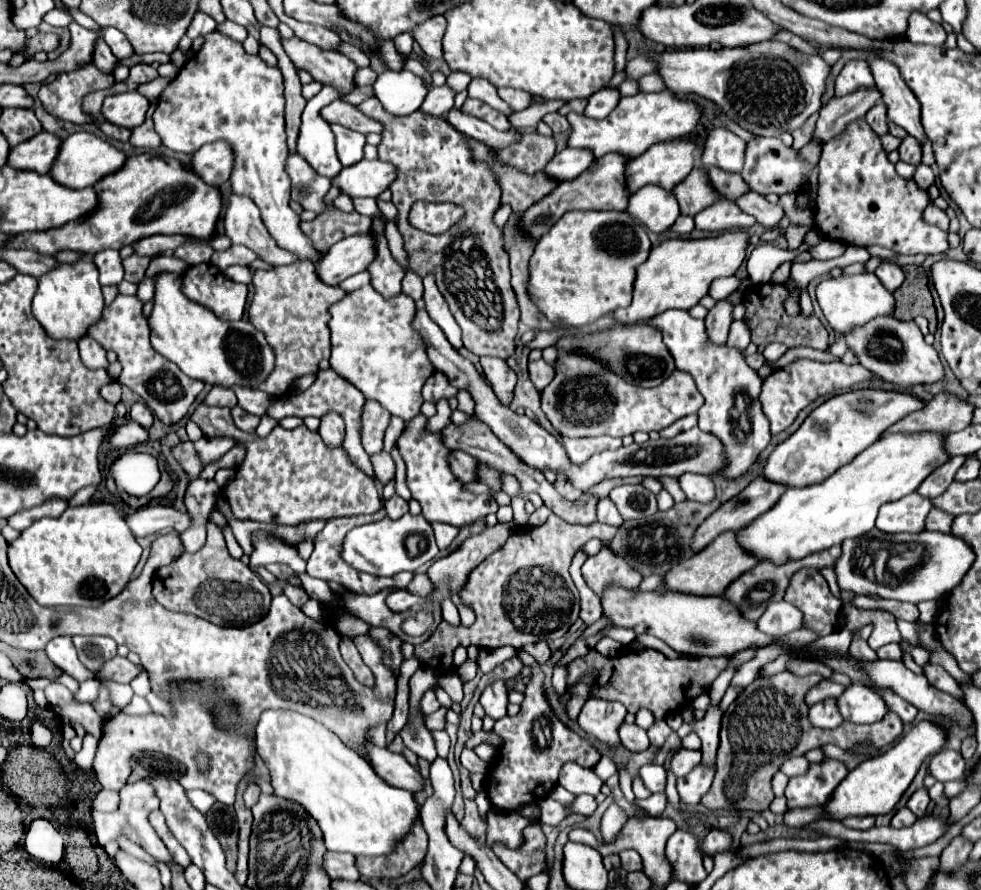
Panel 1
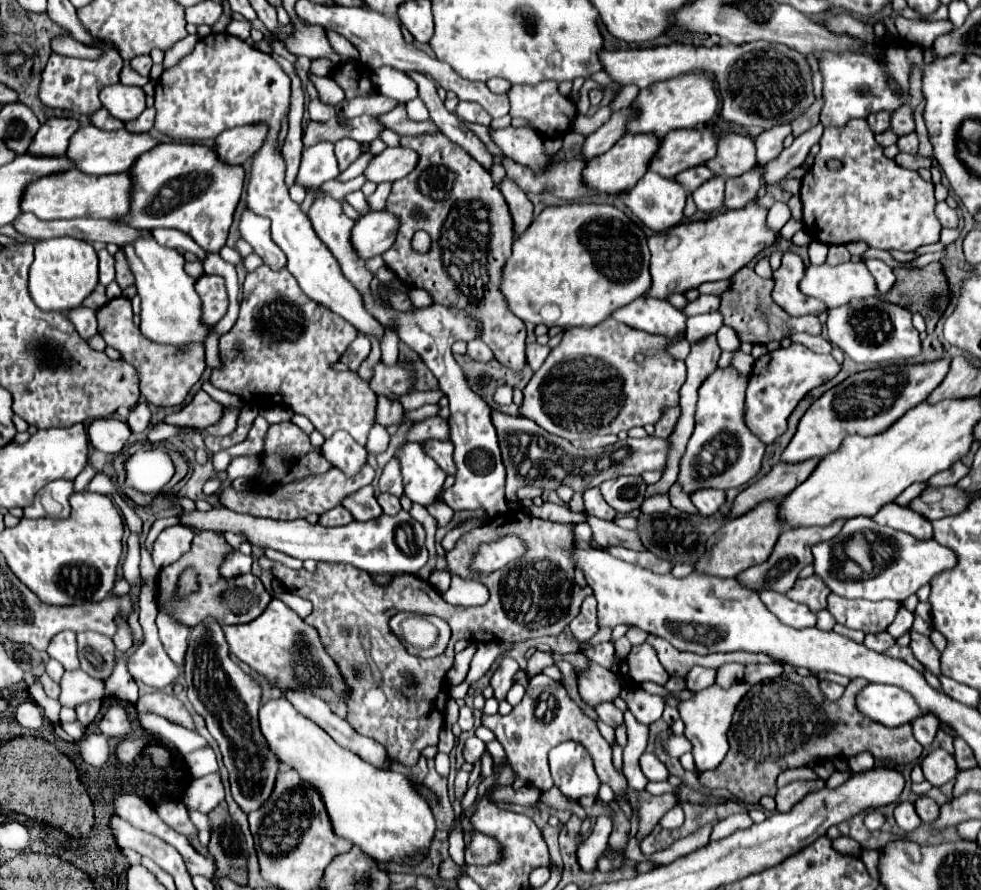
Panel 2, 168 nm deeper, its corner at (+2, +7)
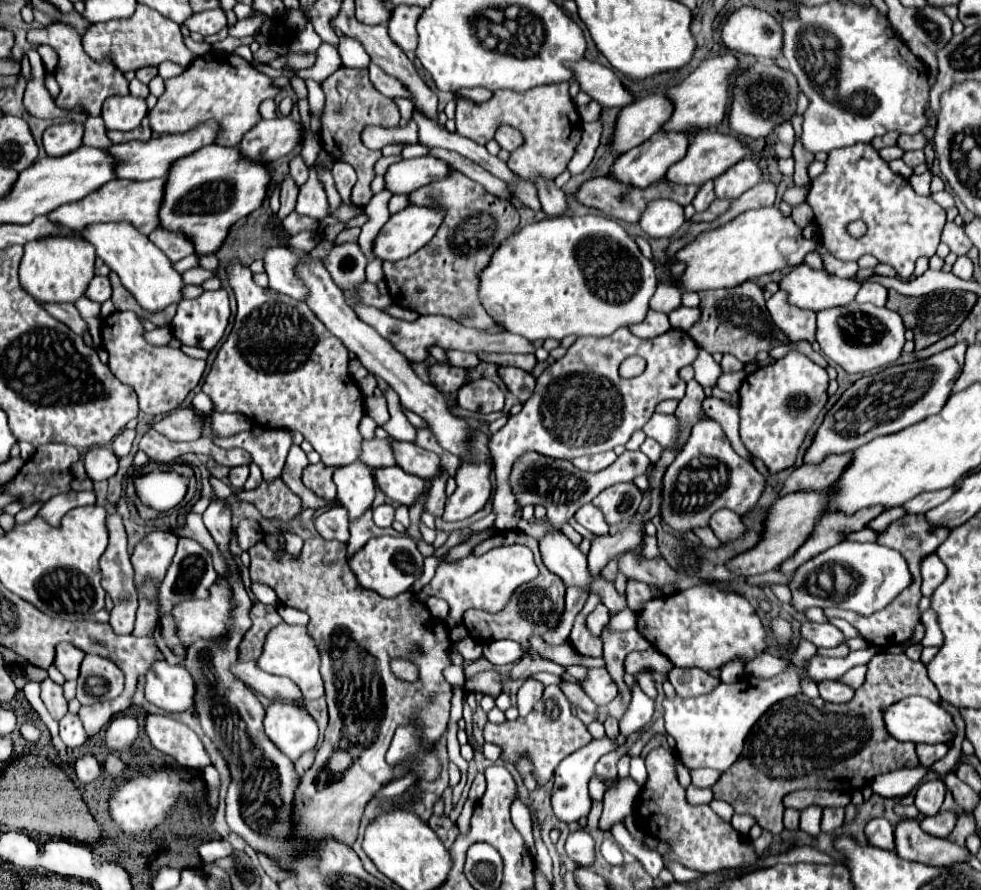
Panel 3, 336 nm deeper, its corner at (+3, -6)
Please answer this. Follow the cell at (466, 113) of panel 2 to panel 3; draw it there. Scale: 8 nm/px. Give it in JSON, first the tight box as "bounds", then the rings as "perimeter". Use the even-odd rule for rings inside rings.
{"bounds":[456,82,582,184],"perimeter":[[[562,82],[560,86],[536,86],[536,90],[526,90],[524,94],[496,90],[492,98],[482,104],[460,98],[456,102],[456,132],[478,144],[486,144],[492,140],[500,124],[514,126],[524,136],[524,148],[510,154],[508,168],[524,182],[536,184],[538,178],[554,180],[566,170],[582,136],[580,116],[572,104],[568,86],[570,82]]]}

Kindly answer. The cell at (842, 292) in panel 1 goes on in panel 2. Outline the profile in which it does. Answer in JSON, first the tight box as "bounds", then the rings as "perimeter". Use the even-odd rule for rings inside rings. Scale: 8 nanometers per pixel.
{"bounds":[801,261,877,309],"perimeter":[[[863,261],[841,265],[809,265],[801,281],[801,291],[823,301],[829,309],[849,305],[851,299],[877,295],[877,285]]]}

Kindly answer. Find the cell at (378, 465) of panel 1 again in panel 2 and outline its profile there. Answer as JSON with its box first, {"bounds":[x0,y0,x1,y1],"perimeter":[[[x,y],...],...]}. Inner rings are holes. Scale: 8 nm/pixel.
{"bounds":[365,423,389,455],"perimeter":[[[375,423],[373,429],[371,429],[371,433],[369,433],[369,441],[365,445],[367,453],[371,453],[371,455],[383,453],[387,449],[387,445],[389,445],[389,433],[385,429],[381,429],[381,425]]]}

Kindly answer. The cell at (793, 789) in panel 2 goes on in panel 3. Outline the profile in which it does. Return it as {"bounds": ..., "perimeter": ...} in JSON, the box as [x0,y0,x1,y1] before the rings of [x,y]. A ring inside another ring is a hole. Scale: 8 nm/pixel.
{"bounds":[784,808,800,830],"perimeter":[[[786,808],[786,812],[784,812],[786,830],[798,830],[798,824],[800,824],[800,812],[792,810],[792,808]]]}

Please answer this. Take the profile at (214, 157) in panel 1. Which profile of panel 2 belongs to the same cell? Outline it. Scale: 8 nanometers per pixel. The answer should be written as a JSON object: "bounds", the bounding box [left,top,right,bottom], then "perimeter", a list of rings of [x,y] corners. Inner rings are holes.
{"bounds":[215,125,265,165],"perimeter":[[[265,125],[233,127],[215,137],[215,153],[225,165],[243,165],[263,143]]]}

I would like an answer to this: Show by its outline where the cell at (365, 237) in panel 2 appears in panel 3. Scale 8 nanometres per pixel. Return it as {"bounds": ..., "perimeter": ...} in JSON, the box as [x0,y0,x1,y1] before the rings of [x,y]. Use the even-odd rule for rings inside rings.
{"bounds":[374,204,444,260],"perimeter":[[[408,204],[380,230],[374,242],[374,256],[380,260],[402,260],[426,246],[444,220],[444,210]]]}

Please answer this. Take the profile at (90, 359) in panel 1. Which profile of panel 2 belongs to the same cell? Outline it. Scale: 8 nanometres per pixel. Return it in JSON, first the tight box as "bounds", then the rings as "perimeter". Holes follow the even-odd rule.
{"bounds":[67,307,97,341],"perimeter":[[[79,307],[79,309],[69,311],[67,317],[71,319],[71,323],[75,325],[77,333],[79,333],[85,341],[89,341],[93,335],[97,335],[97,319],[95,319],[95,311],[93,311],[93,309]]]}

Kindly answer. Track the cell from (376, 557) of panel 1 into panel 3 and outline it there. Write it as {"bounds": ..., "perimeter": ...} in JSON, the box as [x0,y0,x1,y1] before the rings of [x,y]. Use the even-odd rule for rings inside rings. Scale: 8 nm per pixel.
{"bounds":[348,536,424,598],"perimeter":[[[382,536],[382,538],[372,538],[362,550],[354,554],[352,560],[348,560],[348,564],[356,572],[358,582],[364,588],[378,592],[384,598],[392,598],[406,592],[420,578],[424,568],[424,556],[418,552],[416,542],[408,536],[400,536],[400,538]]]}

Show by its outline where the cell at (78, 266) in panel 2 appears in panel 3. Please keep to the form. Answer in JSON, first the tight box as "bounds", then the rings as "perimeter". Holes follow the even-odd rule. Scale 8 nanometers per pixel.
{"bounds":[20,234,94,302],"perimeter":[[[52,234],[24,244],[20,262],[20,284],[38,302],[76,302],[84,296],[90,280],[94,278],[94,246],[72,234]]]}

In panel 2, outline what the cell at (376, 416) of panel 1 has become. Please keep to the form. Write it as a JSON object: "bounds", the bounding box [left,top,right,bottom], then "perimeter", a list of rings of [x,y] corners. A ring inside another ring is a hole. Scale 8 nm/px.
{"bounds":[211,265,377,445],"perimeter":[[[259,265],[255,271],[247,273],[243,283],[243,301],[237,323],[233,325],[231,333],[221,335],[219,339],[223,369],[213,369],[211,383],[213,387],[239,395],[245,403],[251,405],[263,405],[263,397],[265,403],[287,405],[295,413],[305,415],[325,437],[331,437],[333,431],[343,429],[359,445],[365,445],[369,429],[375,423],[377,395],[359,375],[331,369],[331,363],[337,363],[355,337],[357,329],[353,329],[353,325],[349,325],[343,317],[337,317],[331,309],[325,309],[325,305],[317,305],[317,301],[301,293],[297,279],[287,271],[287,267],[273,271],[267,265]]]}

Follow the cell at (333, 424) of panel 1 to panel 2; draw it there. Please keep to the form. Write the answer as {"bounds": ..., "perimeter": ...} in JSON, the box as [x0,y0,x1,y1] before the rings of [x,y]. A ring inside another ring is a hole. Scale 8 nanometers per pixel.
{"bounds":[321,431,367,475],"perimeter":[[[337,431],[333,433],[333,437],[325,439],[321,451],[333,467],[339,467],[347,475],[355,475],[367,461],[365,447],[357,445],[357,441],[353,441],[353,437],[349,437],[349,433],[345,431]]]}

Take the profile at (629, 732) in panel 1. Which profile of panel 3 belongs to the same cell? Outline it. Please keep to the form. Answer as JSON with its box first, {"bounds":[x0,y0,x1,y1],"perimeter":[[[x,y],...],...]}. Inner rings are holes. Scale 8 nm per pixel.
{"bounds":[560,680,596,714],"perimeter":[[[562,680],[560,688],[562,688],[562,692],[568,696],[568,700],[570,700],[574,706],[578,706],[578,708],[582,708],[584,712],[590,712],[590,714],[596,710],[596,704],[588,698],[588,694],[584,694],[584,690],[582,690],[576,682]]]}

